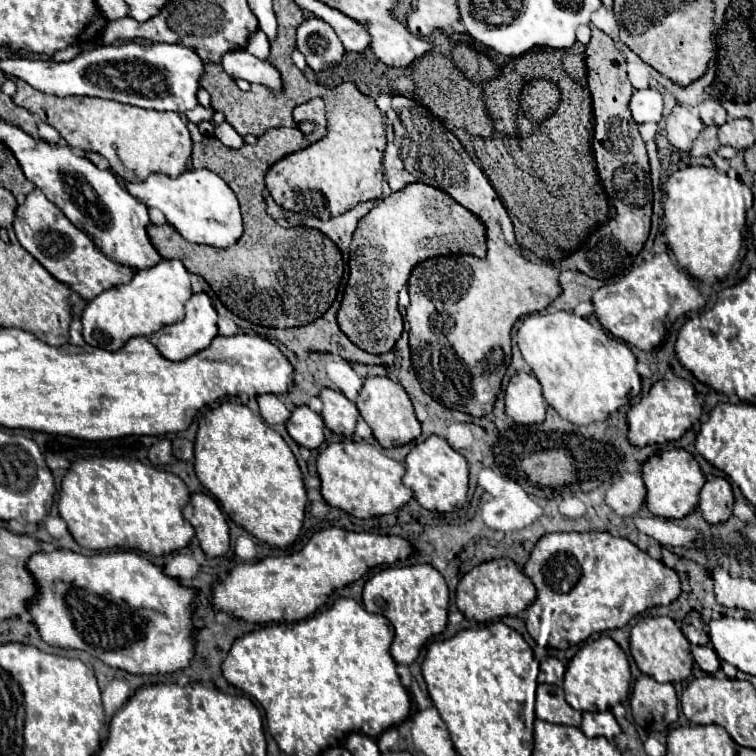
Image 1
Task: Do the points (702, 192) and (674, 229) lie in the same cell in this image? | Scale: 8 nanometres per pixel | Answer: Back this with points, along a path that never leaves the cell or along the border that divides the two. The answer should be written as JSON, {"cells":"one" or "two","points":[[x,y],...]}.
{"cells":"one","points":[[680,209]]}

